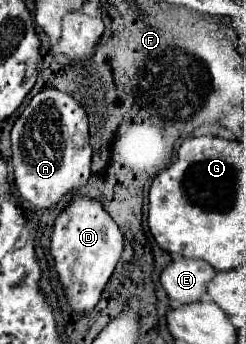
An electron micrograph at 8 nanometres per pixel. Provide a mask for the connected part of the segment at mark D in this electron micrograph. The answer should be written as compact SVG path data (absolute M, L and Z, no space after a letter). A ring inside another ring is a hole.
M74 195L54 221L52 257L60 283L74 311L90 313L100 301L102 289L108 283L124 249L124 237L110 213L90 195Z

